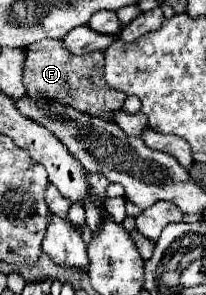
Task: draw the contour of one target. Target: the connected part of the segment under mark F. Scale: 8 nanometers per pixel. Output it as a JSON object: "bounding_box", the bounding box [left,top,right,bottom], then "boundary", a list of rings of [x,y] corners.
{"bounding_box":[24,41,126,119],"boundary":[[[40,41],[24,47],[24,87],[32,97],[50,97],[60,99],[66,105],[72,105],[78,111],[92,113],[96,117],[110,119],[110,111],[124,105],[126,93],[112,89],[104,81],[104,53],[86,53],[74,55],[64,49],[62,41]]]}

